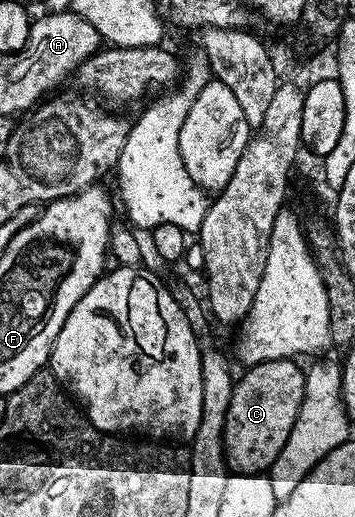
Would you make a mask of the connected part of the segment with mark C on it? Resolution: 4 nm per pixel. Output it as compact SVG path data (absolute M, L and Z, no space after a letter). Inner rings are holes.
M268 359L265 363L256 363L254 367L248 368L244 372L246 375L234 382L231 405L227 409L224 454L226 464L234 472L242 475L268 472L275 457L279 457L283 445L287 445L287 437L291 437L291 429L299 417L299 405L305 396L305 371L295 364L293 359Z

